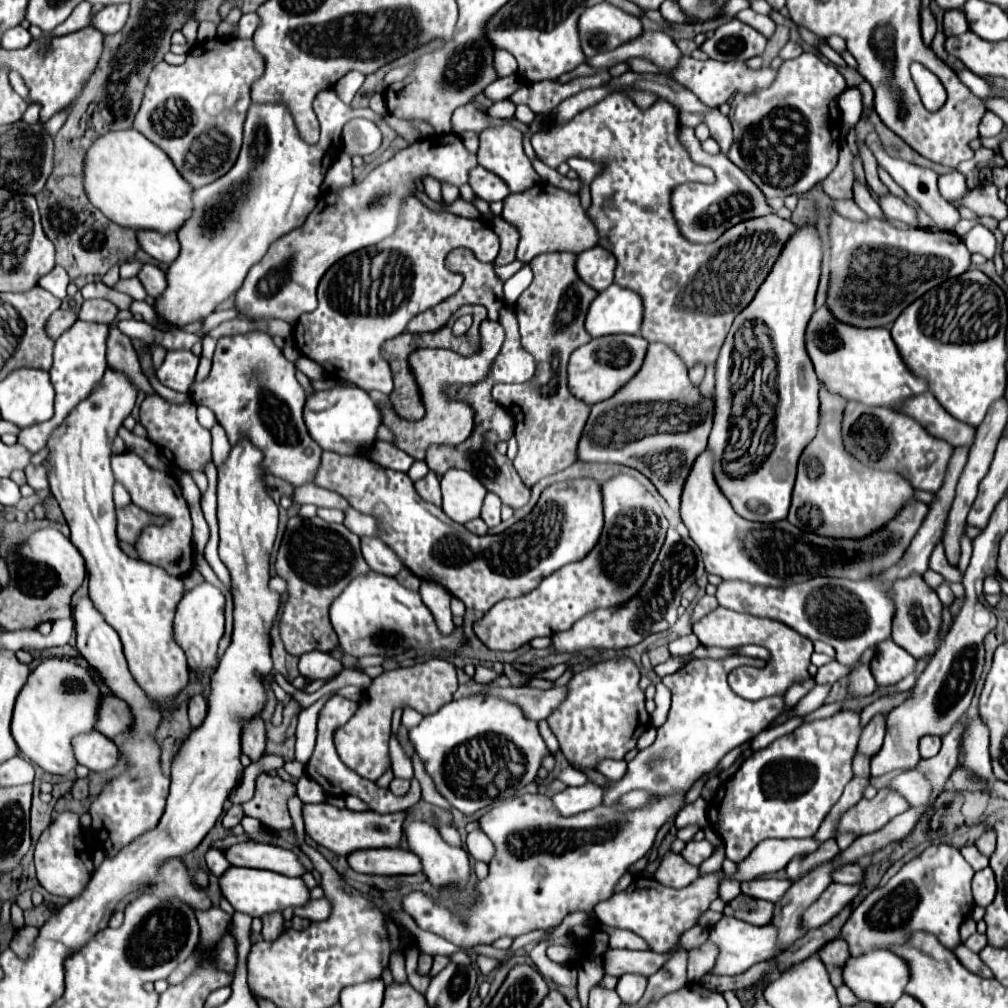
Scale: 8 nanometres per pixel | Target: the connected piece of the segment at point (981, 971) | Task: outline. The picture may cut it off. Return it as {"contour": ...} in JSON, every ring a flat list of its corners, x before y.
{"contour":[[961,944,961,946,957,946,955,956,957,956,957,958,959,958,959,962,961,962,967,970,971,970,973,974,979,974,979,976,983,976,983,978,993,978,993,972,983,964,983,960,979,958,979,954,971,952,971,950,969,950,969,948,965,948,963,944]]}

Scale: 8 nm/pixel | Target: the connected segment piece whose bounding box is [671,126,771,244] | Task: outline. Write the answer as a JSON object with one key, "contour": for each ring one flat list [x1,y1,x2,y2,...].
{"contour":[[681,126,679,132,681,132,681,144,687,148,691,158,699,164,713,166,713,170,717,174,717,180,713,184,693,184,693,182,689,182,689,184,677,186,671,194,671,206,673,206,677,226,689,242,707,244,707,242,719,238,727,228,731,228,731,226,735,226,743,220,749,220,753,216,771,214,771,206,767,204,765,194,761,194,759,186,753,184,751,178,743,170,739,170,725,154,711,156,711,154,703,152,701,142,695,138,693,128]]}

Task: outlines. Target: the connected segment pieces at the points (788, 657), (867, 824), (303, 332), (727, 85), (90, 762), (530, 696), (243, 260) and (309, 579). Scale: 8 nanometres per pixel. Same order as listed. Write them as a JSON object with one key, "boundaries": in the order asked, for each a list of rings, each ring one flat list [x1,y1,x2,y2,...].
{"boundaries":[[[723,606,715,608,713,612,705,614,701,620,693,624,693,632,699,638,703,646,721,646,721,648,735,648,743,644,757,644,769,650,771,658,767,660,765,668,743,666,729,674,729,686,735,694,739,694,745,700,761,700,767,696,783,696,787,688,793,684,805,682,809,678,809,664,813,654,813,644,807,638,801,638,793,628,785,626,783,622,771,620,771,618,759,618,751,614,739,614,733,610,727,610]],[[887,788,879,790,875,798,871,798,871,800,861,798,855,806,851,806,847,812,841,814,841,818,837,820,833,838,837,838,839,834,847,834,847,832,861,836,861,834,879,830,891,818,895,818,897,814,901,814,907,808,909,808,909,802,905,798,901,798,899,794,895,794]],[[409,198,403,206,401,226,397,228,393,236,385,238,383,242,371,248,363,248,341,258,341,262,333,264,325,272,317,288,317,298,319,298,317,310,303,314,295,326,297,350,305,354,307,358,319,362,325,368,325,372,333,378,353,382,355,386,367,392,379,390,383,394,391,394,393,374,389,370,389,362,385,362,385,358,381,356,381,346,389,338,403,334,411,318,441,304,445,298,457,294,457,290,461,288,463,276,453,274,445,268,445,256,459,246,471,248,481,262,493,262,499,254,499,238,487,222,461,218,449,212,431,212,419,198]],[[683,56,679,62,679,68,675,70,675,80,695,92,699,100,709,107,719,107,731,98,731,94,737,92,751,92,755,88,765,88,773,82,775,70,771,68,761,68,761,70,751,70,745,66,745,62,733,60,733,62,722,62,712,59,695,60,691,56]],[[97,730,77,736,73,740,73,748,77,762,87,766,91,772,107,772,119,764,119,748]],[[489,686,481,694,503,698,503,700,519,706,523,710,525,718,539,722,539,720,545,720,555,710,555,706,559,706,559,702,565,698,565,686,551,688,551,690,539,690,539,688,529,688,529,686,521,686,521,688]],[[321,90,313,102,313,110,321,124,321,138,317,144,307,144,293,122,293,114,283,102,269,104,251,104,245,120,243,132,243,148,235,162,235,166,213,184,207,184,193,194,193,216,187,224,177,232,181,242,181,256,167,270,167,290,157,298,157,314,173,322,177,326,185,326,195,320,203,320,209,316,217,304,227,300,233,292,237,292,249,272,249,268,259,262,269,244,289,230,301,226,319,198,319,186,323,182,323,174,335,162,333,158,341,152,341,130,353,118,367,118,371,122,383,122,383,116,375,114,371,108,353,110,349,108,335,90]],[[293,516,287,522,287,530,279,546,275,572,287,582,287,600,283,602,283,612,279,616,279,636,285,650,293,656,301,656,313,650,331,652,337,648,339,642,329,622,329,606,353,578,369,572,361,554,361,538,351,530,339,528,339,524]]]}

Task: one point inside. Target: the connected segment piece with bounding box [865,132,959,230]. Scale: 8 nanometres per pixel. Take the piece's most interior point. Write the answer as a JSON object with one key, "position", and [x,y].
{"position":[920,184]}

